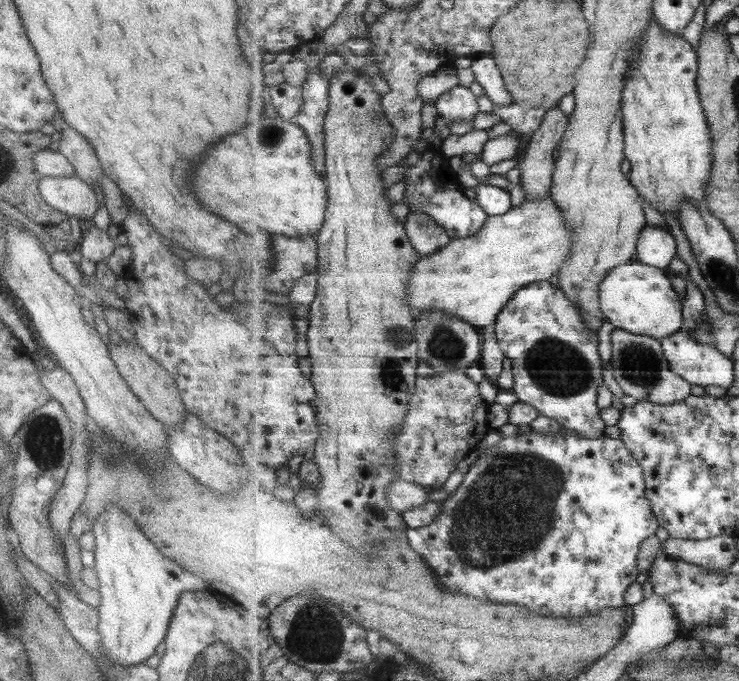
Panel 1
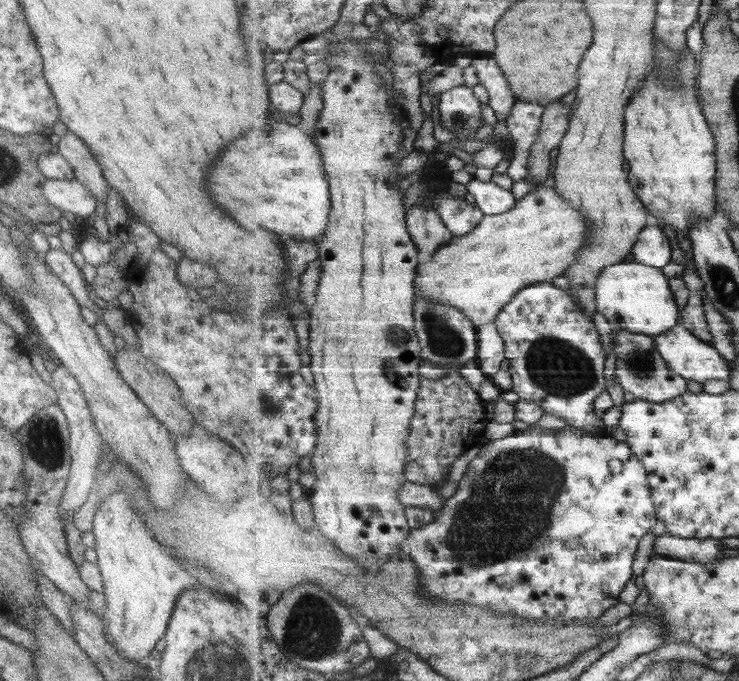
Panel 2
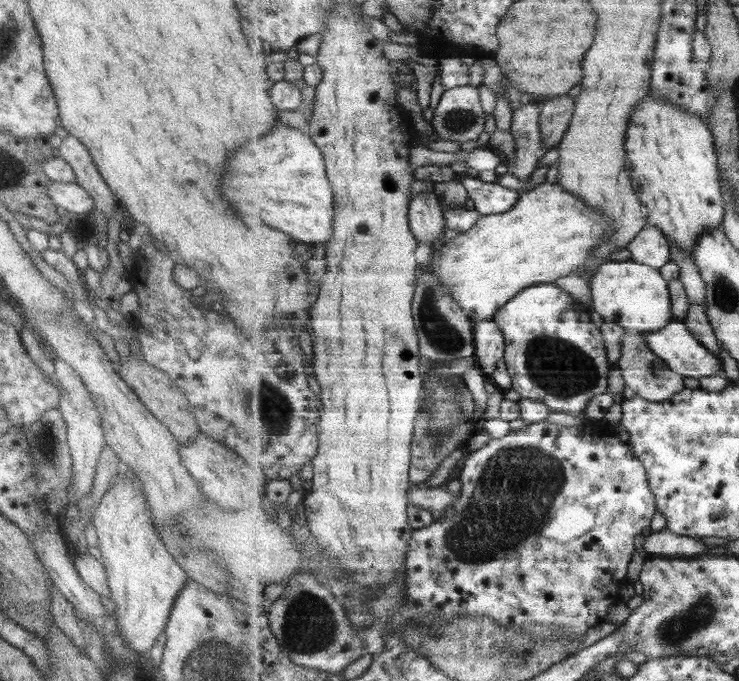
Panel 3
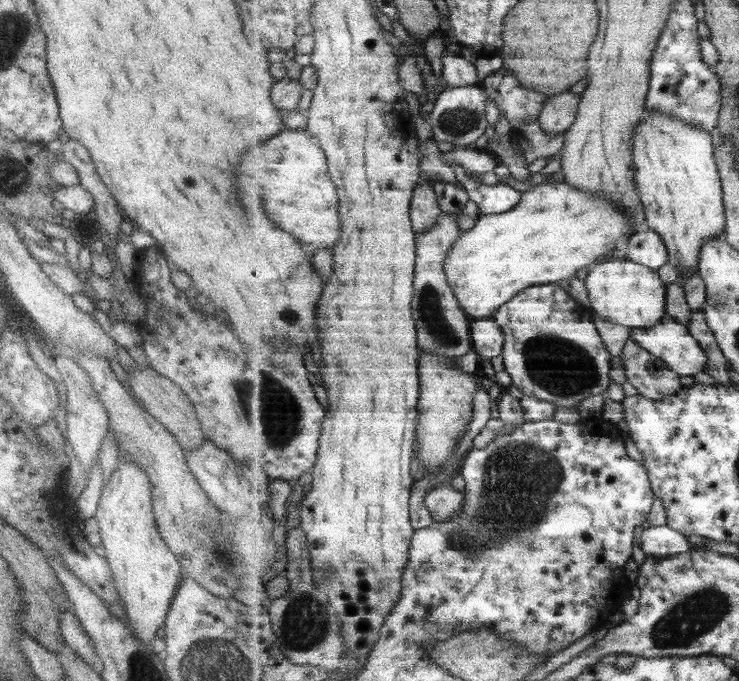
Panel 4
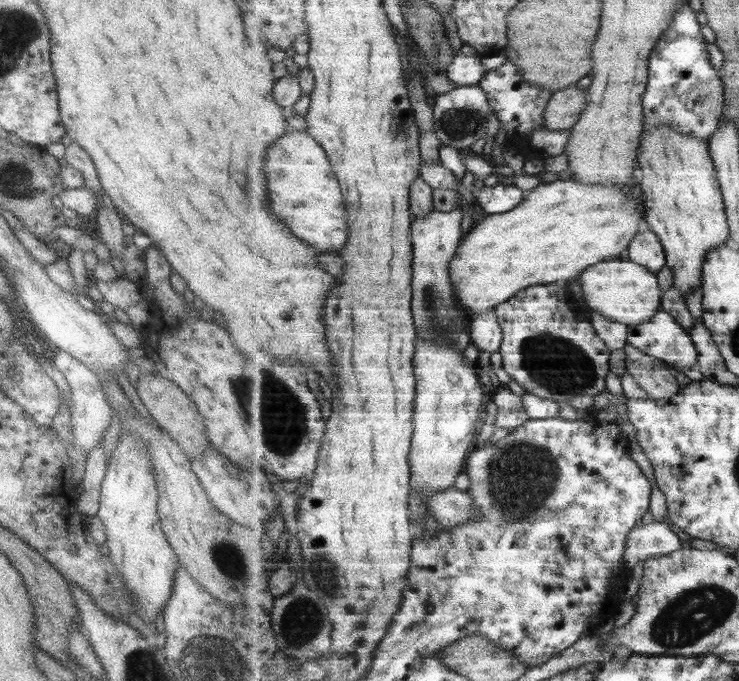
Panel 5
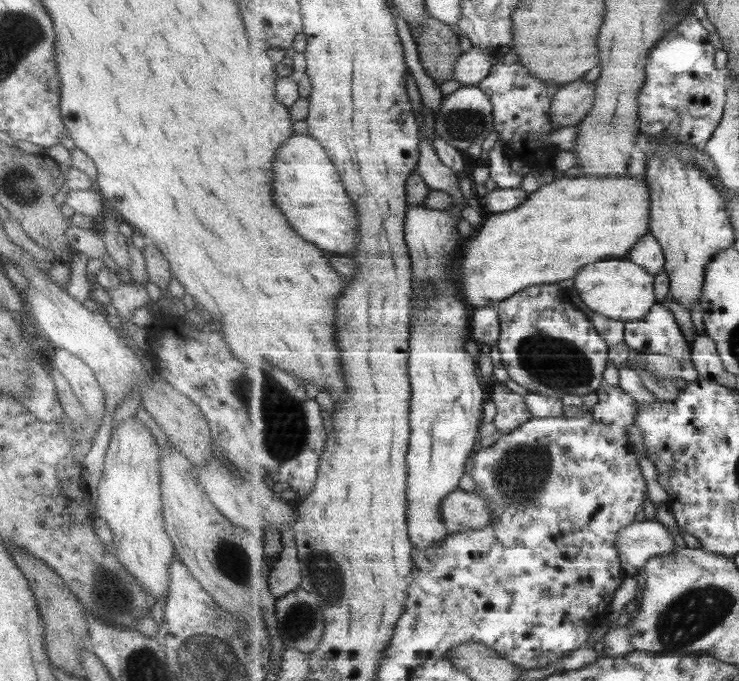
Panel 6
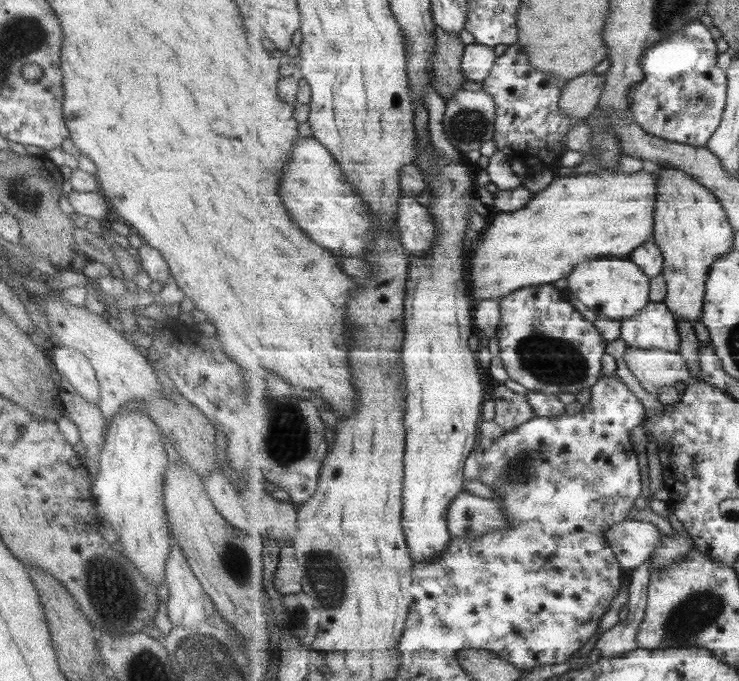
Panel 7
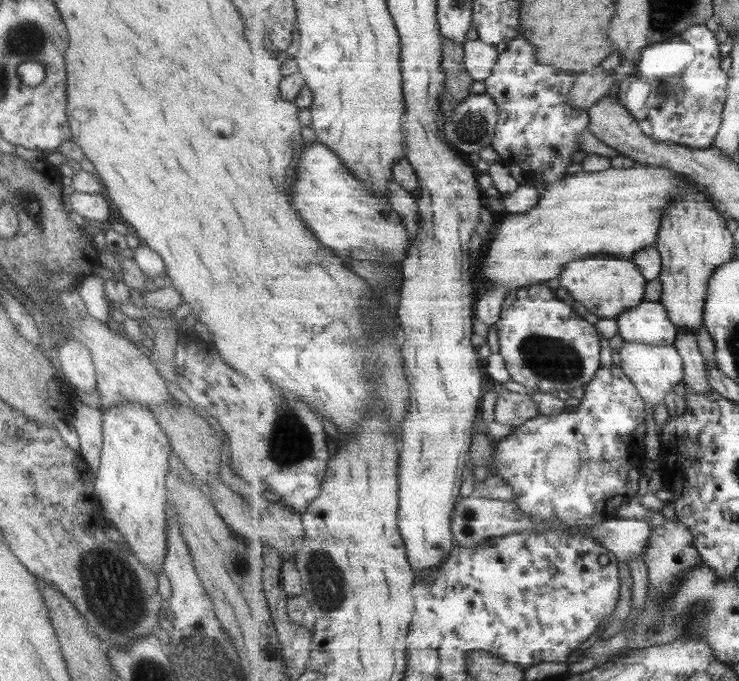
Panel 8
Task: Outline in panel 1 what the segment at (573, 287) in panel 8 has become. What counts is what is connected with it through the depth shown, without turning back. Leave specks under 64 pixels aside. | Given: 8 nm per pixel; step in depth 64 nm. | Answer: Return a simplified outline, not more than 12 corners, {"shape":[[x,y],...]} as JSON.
{"shape":[[616,266],[601,281],[615,329],[661,341],[684,327],[666,269]]}

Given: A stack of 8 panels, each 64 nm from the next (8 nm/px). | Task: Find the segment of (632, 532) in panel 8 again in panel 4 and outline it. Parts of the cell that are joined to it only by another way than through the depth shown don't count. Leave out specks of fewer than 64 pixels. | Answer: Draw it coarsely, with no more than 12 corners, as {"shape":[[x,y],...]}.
{"shape":[[668,524],[643,530],[640,548],[648,557],[691,550],[685,535]]}

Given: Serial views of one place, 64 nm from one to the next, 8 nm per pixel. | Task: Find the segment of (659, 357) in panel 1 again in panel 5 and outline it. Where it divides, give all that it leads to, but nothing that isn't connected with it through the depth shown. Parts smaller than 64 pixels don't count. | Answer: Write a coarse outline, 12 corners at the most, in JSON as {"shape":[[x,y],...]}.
{"shape":[[627,344],[627,372],[650,398],[680,393],[667,363]]}

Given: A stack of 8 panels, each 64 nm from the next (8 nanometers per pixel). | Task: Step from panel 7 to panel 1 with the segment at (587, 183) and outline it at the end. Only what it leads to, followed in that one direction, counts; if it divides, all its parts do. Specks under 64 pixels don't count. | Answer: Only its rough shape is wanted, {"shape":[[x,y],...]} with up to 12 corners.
{"shape":[[554,194],[488,216],[415,264],[411,314],[495,327],[558,276],[574,228]]}

